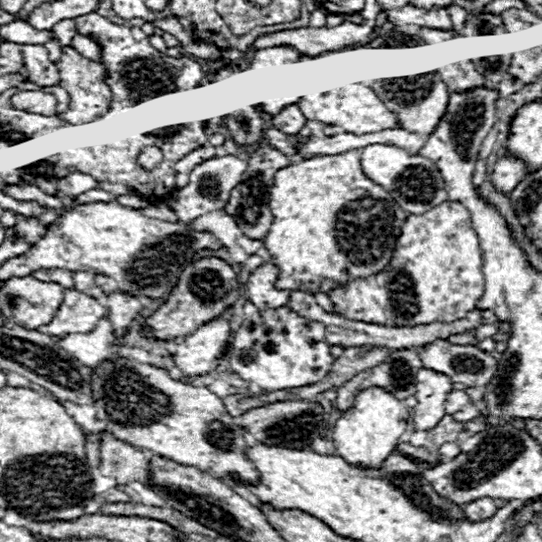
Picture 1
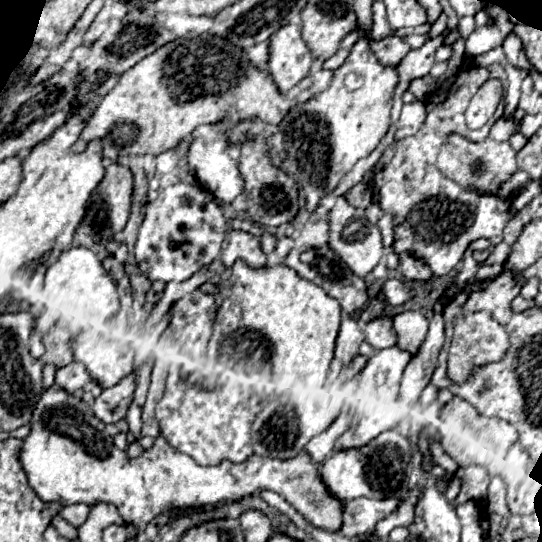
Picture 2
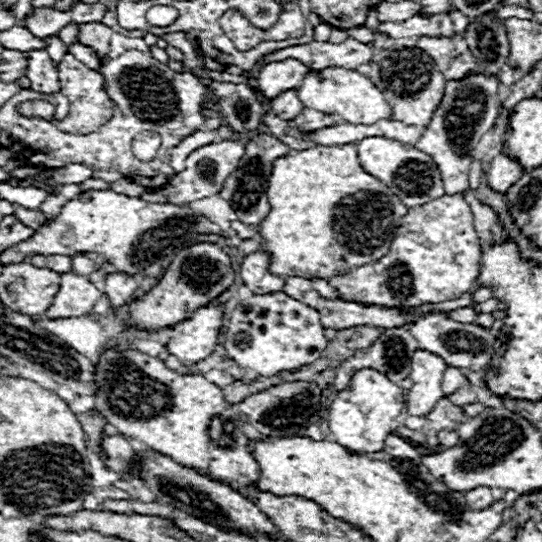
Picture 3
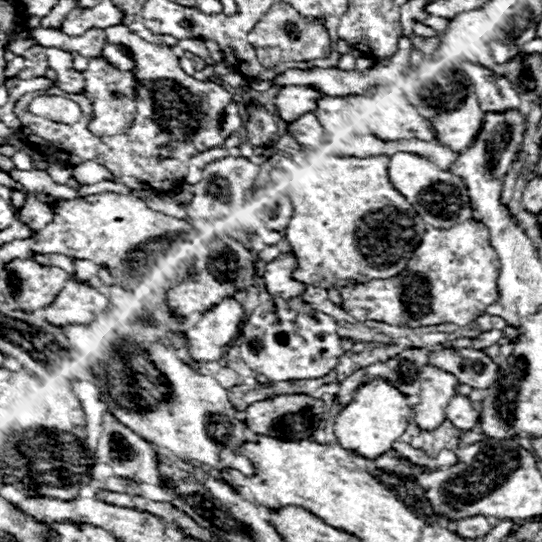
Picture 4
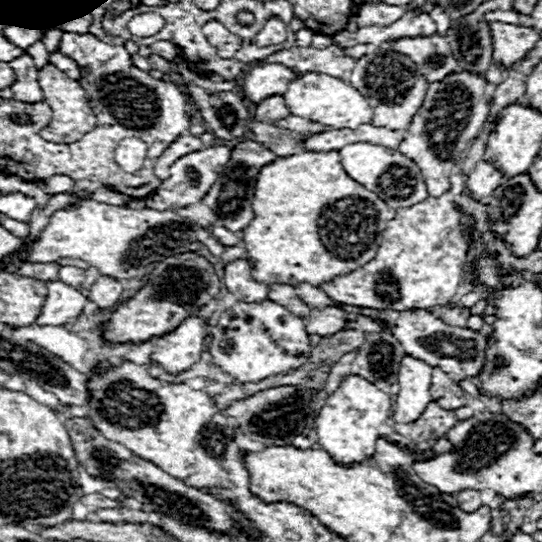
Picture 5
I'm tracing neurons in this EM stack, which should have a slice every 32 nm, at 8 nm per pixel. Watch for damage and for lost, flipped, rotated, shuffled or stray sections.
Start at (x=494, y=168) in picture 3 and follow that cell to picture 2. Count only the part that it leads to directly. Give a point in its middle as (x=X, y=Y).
(x=255, y=526)

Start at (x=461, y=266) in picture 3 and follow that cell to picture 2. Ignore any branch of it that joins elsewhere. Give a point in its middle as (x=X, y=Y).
(x=206, y=414)

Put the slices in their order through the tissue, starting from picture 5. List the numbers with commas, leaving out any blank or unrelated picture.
5, 3, 1, 4, 2

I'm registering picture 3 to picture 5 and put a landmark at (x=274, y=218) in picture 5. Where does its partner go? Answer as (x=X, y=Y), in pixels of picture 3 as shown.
(x=289, y=212)

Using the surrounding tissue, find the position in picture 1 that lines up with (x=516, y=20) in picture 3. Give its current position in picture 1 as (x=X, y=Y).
(x=514, y=11)

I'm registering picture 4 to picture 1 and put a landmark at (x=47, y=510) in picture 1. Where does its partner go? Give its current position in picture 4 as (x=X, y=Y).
(x=43, y=488)

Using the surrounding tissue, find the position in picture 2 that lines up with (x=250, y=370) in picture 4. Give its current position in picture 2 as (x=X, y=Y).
(x=165, y=186)

